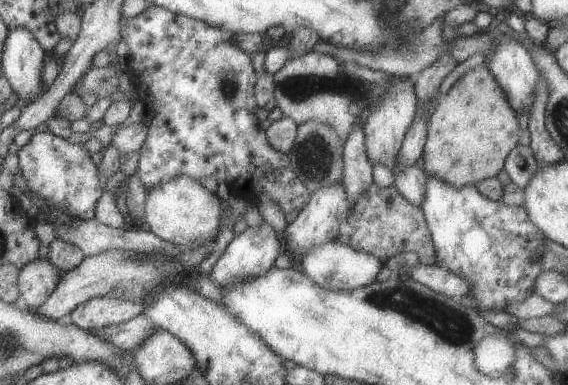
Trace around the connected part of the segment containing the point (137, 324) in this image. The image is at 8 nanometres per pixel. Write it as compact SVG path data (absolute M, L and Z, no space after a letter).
M139 314L123 323L108 325L105 329L94 329L90 332L95 337L99 337L101 341L109 341L111 345L115 345L123 351L133 351L137 345L141 345L153 331L158 329L159 327L155 327L151 323L151 319Z

